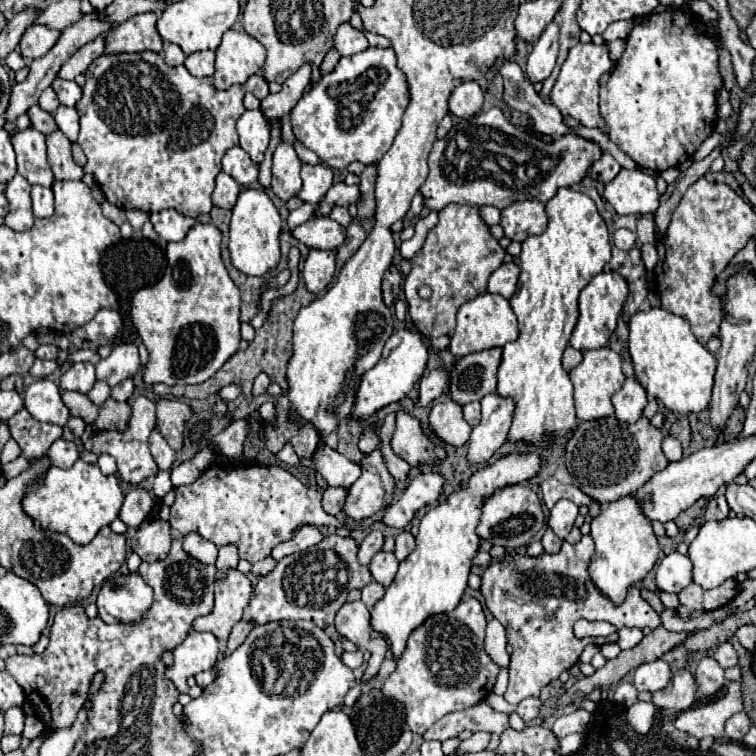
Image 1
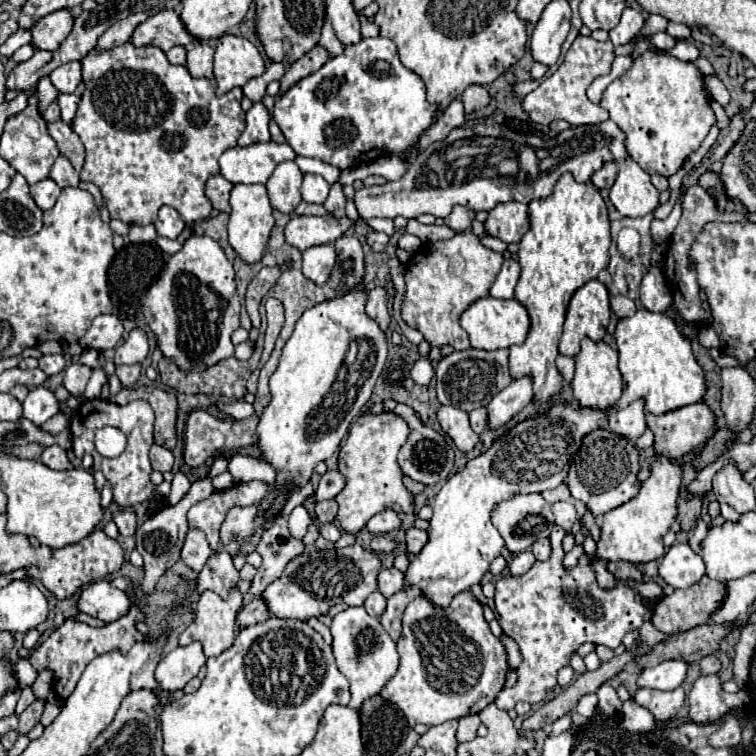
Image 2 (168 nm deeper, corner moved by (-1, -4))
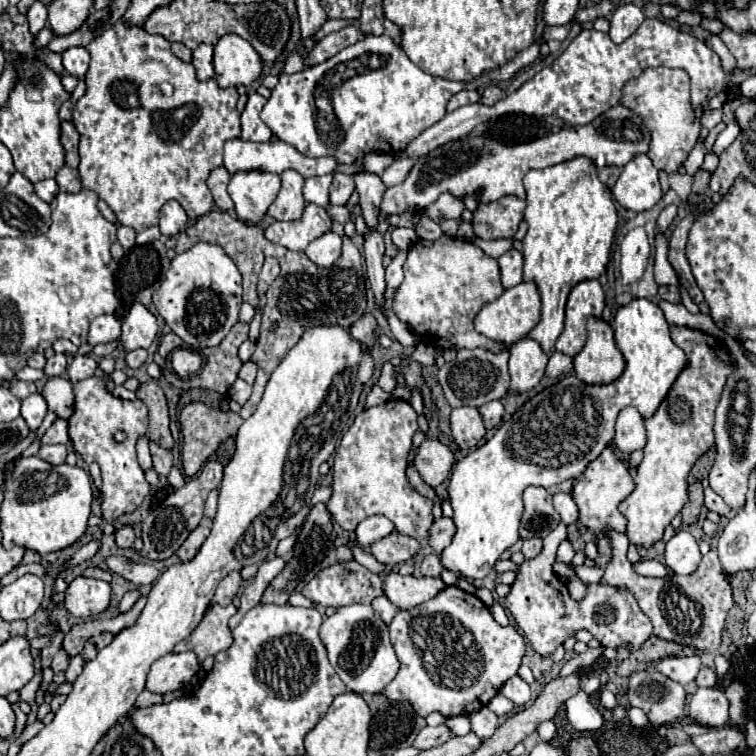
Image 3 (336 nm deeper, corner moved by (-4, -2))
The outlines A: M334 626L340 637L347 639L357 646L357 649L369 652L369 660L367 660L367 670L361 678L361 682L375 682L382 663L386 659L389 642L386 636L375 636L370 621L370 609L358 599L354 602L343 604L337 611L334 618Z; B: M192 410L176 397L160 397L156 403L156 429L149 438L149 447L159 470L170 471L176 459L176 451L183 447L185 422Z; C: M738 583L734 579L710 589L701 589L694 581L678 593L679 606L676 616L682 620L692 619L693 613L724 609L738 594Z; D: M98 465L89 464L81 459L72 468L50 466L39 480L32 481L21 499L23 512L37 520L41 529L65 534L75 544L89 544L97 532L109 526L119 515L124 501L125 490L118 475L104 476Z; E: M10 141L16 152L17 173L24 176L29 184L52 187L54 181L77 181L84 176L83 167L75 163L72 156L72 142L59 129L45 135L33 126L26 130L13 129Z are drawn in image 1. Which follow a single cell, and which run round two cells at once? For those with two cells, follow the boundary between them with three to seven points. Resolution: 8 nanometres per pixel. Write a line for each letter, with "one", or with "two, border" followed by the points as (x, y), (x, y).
A: one
B: two, border (155, 429), (165, 440), (176, 450)
C: one
D: one
E: two, border (46, 135), (47, 163), (55, 179)

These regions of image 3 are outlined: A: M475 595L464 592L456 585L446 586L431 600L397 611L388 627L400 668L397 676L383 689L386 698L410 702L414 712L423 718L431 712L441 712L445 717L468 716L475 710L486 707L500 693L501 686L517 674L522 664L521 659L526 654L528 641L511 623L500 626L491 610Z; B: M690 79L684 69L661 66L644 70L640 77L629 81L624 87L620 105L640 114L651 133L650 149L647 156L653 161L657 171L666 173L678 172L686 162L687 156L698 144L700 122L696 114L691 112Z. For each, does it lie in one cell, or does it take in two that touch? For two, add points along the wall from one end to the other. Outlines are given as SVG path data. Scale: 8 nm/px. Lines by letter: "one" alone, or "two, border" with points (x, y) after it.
A: one
B: one

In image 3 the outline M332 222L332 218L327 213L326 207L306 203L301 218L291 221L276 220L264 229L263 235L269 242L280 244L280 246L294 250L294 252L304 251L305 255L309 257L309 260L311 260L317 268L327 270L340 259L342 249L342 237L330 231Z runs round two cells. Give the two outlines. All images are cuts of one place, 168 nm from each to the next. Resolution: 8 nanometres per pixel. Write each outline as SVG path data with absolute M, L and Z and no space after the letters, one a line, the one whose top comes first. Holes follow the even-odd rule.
M306 203L298 220L278 221L264 229L264 238L294 252L305 251L309 243L332 228L332 218L327 208Z
M325 232L315 238L309 243L309 246L305 249L305 255L309 257L309 260L313 262L317 268L321 270L327 270L341 256L342 237L338 236L335 232Z

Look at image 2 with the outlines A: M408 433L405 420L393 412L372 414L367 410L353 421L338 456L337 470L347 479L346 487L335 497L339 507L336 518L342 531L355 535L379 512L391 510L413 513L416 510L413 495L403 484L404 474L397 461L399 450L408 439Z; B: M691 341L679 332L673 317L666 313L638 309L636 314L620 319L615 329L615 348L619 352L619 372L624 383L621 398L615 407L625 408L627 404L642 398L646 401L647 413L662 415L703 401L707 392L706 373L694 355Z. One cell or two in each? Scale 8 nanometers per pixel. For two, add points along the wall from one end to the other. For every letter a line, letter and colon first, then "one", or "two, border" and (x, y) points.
A: one
B: one

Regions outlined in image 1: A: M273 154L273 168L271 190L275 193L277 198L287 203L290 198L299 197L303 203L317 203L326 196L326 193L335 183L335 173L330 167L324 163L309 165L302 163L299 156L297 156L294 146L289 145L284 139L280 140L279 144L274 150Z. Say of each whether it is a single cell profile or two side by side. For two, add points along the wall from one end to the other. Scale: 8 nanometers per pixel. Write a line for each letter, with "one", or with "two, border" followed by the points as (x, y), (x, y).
A: two, border (302, 163), (299, 172), (301, 187), (296, 194), (297, 196)

